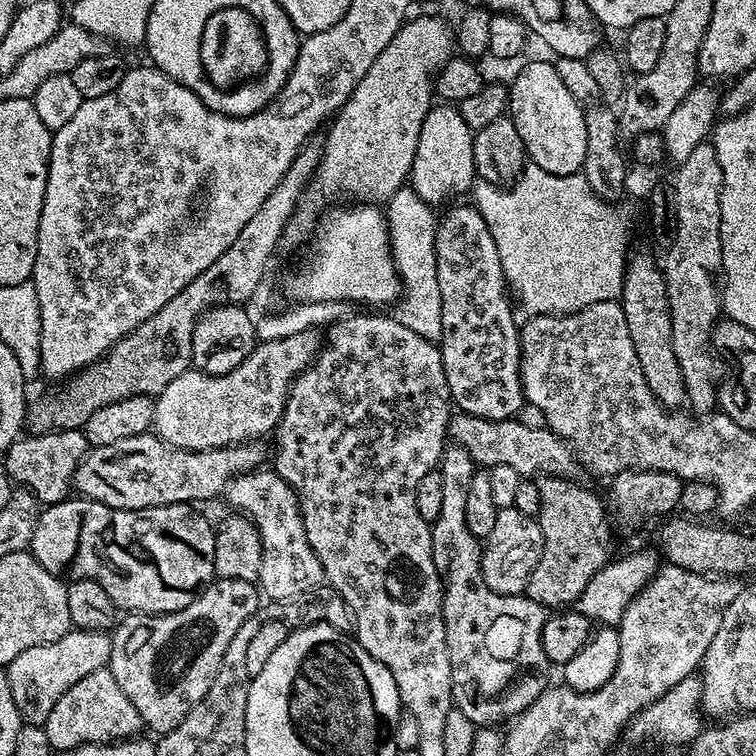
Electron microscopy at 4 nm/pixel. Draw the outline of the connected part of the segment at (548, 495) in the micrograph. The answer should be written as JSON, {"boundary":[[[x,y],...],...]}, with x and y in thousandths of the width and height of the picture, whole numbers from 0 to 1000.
{"boundary":[[[716,628],[708,636],[714,672],[712,687],[720,721],[717,733],[698,761],[696,786],[726,807],[741,807],[763,798],[775,772],[804,745],[810,730],[810,704],[799,684],[802,667],[778,646],[749,630]]]}

